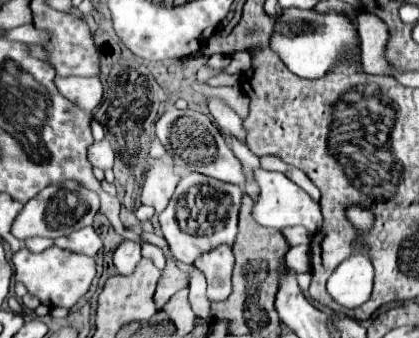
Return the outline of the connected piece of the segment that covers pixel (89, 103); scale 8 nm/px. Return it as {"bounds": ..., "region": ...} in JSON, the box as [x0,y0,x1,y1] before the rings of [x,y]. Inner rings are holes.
{"bounds":[55,77,103,111],"region":[[[55,77],[55,87],[61,95],[75,101],[85,111],[93,111],[103,99],[103,85],[99,77]]]}

